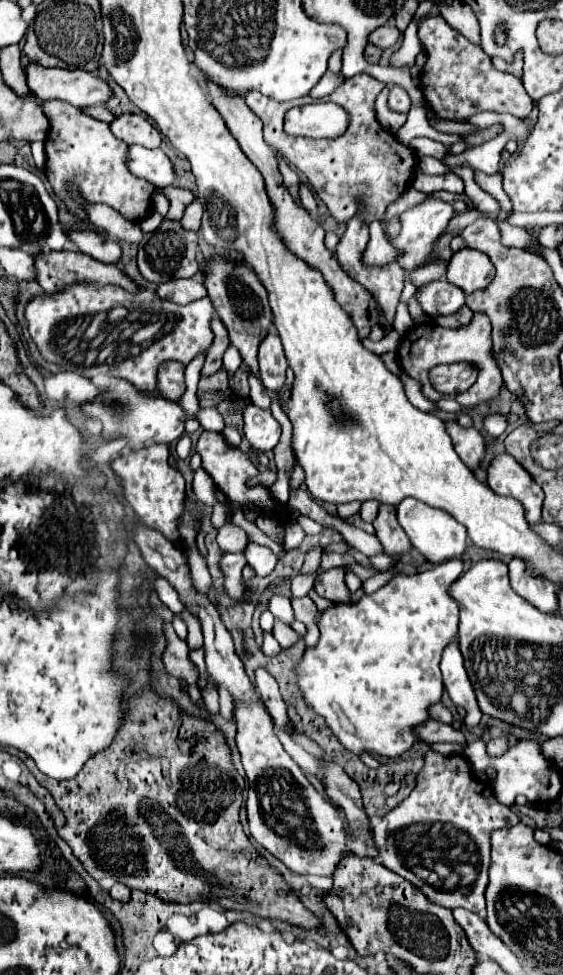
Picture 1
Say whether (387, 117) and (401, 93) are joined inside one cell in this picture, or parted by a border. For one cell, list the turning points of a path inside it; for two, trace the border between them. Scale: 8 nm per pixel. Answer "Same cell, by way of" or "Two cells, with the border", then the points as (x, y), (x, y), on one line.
Two cells, with the border (392, 85), (388, 97), (389, 108), (391, 110), (394, 110), (395, 112), (408, 113)

